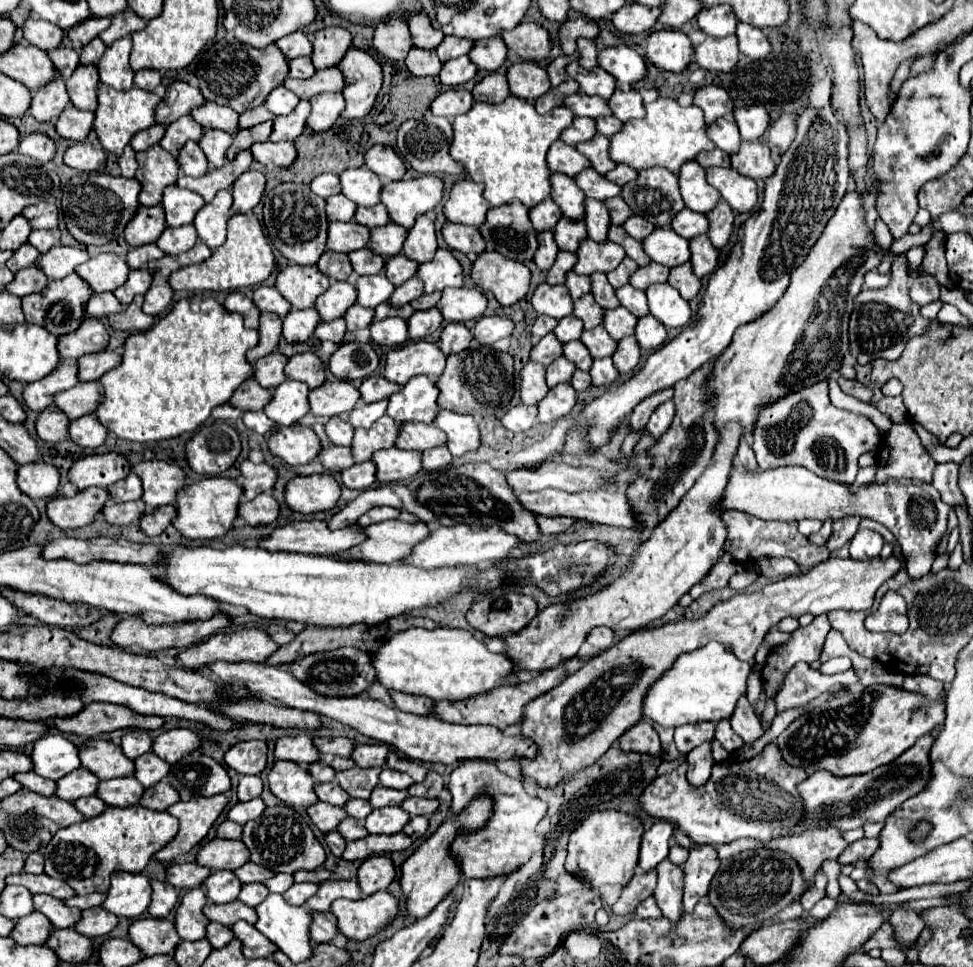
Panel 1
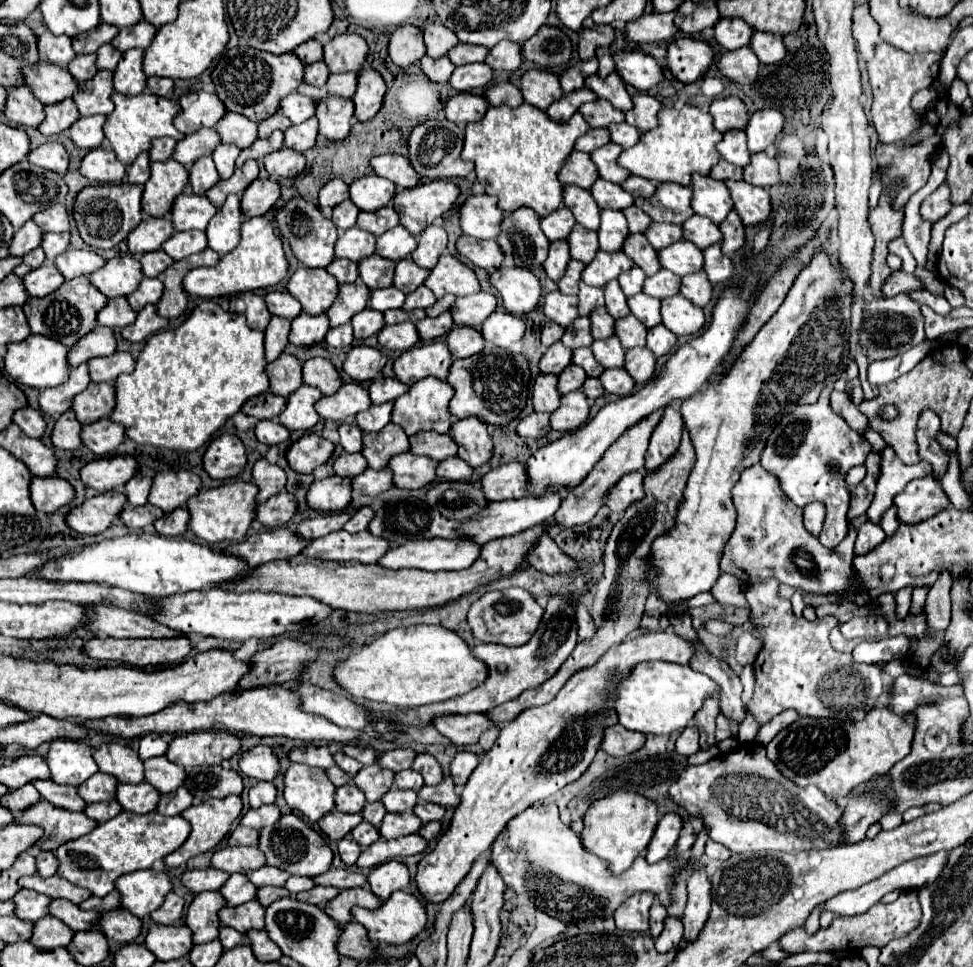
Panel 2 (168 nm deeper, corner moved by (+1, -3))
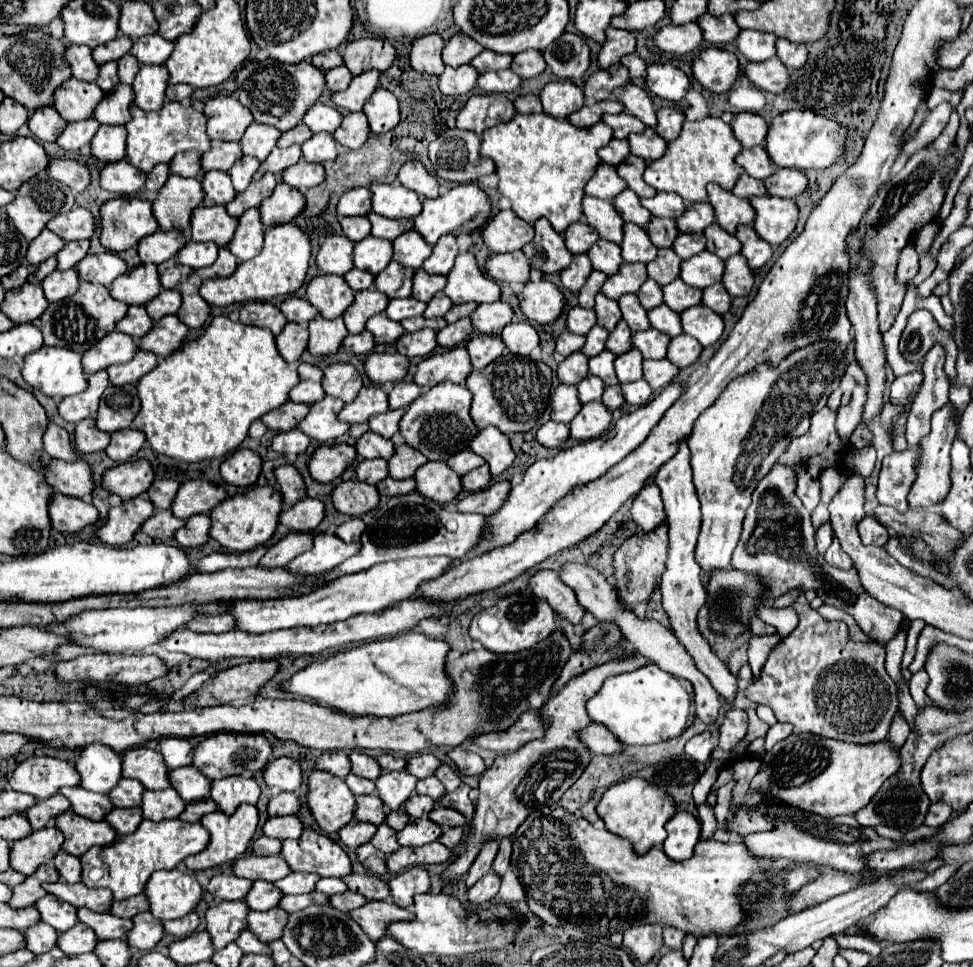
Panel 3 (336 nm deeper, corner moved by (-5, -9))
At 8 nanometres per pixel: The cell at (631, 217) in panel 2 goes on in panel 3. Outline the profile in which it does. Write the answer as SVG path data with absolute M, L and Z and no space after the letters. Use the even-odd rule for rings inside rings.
M651 218L645 232L649 234L651 244L655 244L657 248L671 248L675 236L679 234L675 220L671 218Z

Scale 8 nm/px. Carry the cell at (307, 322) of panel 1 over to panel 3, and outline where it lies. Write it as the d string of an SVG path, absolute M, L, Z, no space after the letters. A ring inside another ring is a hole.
M317 316L315 320L309 322L309 344L307 350L313 356L327 356L335 354L341 340L347 336L347 328L343 324L343 318L333 318L325 320Z

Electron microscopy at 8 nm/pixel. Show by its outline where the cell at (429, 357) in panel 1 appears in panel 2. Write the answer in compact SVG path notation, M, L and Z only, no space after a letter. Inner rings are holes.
M433 342L433 344L415 346L415 348L403 352L395 360L393 370L395 370L397 380L411 386L425 376L435 376L435 378L447 380L451 364L453 364L453 356L451 356L447 344Z

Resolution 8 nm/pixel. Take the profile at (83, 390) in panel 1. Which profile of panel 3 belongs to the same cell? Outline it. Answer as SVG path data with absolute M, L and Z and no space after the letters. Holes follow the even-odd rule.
M135 384L125 386L109 386L107 392L103 392L99 410L95 416L97 428L103 432L115 432L121 428L129 428L133 418L139 412L139 398Z

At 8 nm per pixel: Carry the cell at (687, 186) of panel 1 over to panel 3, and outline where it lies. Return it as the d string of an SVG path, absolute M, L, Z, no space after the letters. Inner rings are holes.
M707 184L707 198L715 210L715 222L719 222L719 226L727 232L735 234L735 228L739 224L753 222L755 210L745 198L737 198L735 194L719 188L717 184Z

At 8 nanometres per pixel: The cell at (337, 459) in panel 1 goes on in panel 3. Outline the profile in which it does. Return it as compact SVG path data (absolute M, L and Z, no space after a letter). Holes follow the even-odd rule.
M359 460L355 464L355 474L359 482L377 484L387 476L387 460Z

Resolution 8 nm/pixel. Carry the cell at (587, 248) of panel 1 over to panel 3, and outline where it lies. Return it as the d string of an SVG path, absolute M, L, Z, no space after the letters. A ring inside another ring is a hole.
M621 264L619 272L605 280L605 284L601 286L601 292L607 298L617 300L627 292L635 294L645 280L647 280L647 270L643 264Z

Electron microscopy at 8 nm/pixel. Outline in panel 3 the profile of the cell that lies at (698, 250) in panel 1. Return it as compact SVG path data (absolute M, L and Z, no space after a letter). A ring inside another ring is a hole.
M741 254L729 256L725 260L725 272L723 272L723 286L733 296L745 296L751 292L753 286L753 272L747 266L745 258Z

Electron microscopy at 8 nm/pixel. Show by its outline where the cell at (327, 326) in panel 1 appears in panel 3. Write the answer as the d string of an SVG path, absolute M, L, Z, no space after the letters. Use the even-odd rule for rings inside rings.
M365 330L365 332L361 332L361 334L349 334L349 336L343 340L343 346L345 346L347 350L351 350L353 354L369 354L369 352L373 350L375 342L373 342L373 336Z

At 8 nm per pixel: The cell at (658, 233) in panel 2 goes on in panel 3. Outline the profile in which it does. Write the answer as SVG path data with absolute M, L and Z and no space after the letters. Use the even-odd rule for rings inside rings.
M679 234L675 238L673 252L677 256L681 256L681 260L687 260L689 256L693 256L701 250L705 250L705 236L703 234Z

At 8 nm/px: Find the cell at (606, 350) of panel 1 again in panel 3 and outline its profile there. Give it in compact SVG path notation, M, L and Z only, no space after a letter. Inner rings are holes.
M631 348L623 356L617 356L615 358L615 372L617 372L619 382L639 380L643 376L641 360L643 360L643 356L641 356L641 352L637 348Z

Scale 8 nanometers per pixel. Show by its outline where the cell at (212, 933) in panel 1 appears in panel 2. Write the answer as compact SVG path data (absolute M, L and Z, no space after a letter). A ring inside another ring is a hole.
M221 926L221 934L219 934L219 940L223 942L223 946L229 950L229 948L235 948L237 944L249 944L249 938L229 926Z

